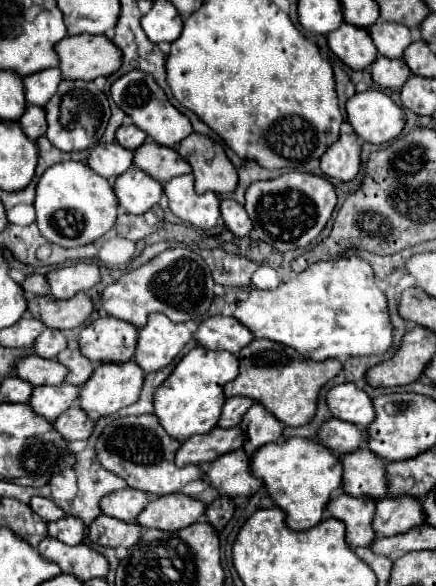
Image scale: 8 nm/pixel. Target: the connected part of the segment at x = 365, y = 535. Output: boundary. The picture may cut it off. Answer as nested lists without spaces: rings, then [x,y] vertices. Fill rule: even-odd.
[[[341,493],[329,501],[327,509],[333,517],[345,523],[347,543],[351,547],[369,547],[375,541],[375,501],[371,497],[353,497],[349,493]]]

